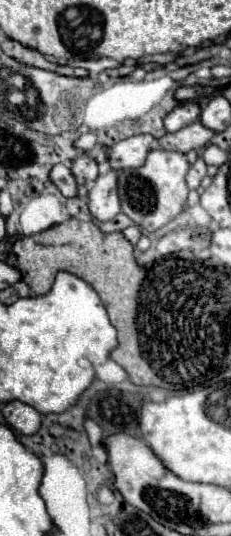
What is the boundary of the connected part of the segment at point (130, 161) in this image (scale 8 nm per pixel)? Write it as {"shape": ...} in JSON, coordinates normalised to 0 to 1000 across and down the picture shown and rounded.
{"shape":[[[649,250],[519,261],[494,272],[468,272],[468,306],[494,317],[597,313],[623,306],[658,265],[667,265],[667,254],[649,254]]]}

